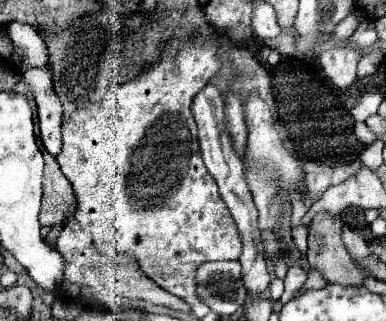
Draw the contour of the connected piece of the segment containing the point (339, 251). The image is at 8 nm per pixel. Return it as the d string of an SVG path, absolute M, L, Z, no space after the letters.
M322 211L322 213L316 213L312 217L310 227L308 227L308 261L310 261L310 267L316 269L328 283L360 287L362 281L366 279L366 275L360 271L360 267L348 255L348 251L340 239L340 229L342 229L342 221L338 215L330 215L330 213Z

